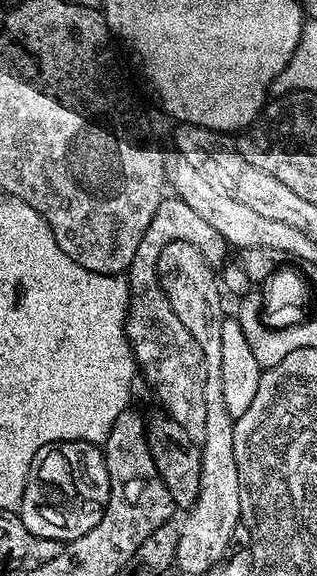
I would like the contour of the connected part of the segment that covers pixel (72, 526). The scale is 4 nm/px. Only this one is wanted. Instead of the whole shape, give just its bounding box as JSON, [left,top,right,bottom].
[18,441,110,543]

